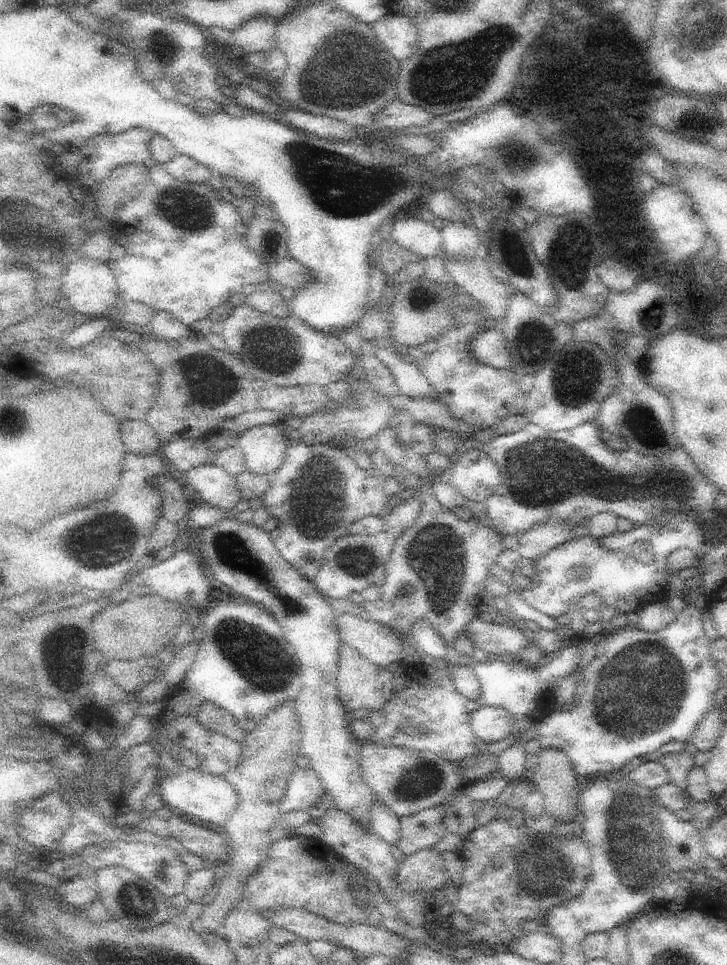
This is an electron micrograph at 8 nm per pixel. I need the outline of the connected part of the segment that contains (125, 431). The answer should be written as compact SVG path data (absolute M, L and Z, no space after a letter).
M126 420L121 423L122 439L127 454L148 456L157 453L161 441L146 421Z

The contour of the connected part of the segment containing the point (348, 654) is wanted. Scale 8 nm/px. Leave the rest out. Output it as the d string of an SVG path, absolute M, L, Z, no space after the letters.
M342 643L337 675L338 696L340 696L340 701L344 704L349 715L352 714L352 711L361 708L369 712L383 710L390 698L394 696L394 677L388 669L377 666L368 658L362 656L360 652L356 651L356 648Z

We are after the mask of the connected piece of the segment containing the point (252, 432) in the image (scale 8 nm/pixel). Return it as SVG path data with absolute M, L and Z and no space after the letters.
M254 426L238 436L238 446L246 460L246 469L274 480L284 463L290 441L284 438L283 427Z

